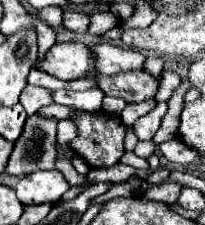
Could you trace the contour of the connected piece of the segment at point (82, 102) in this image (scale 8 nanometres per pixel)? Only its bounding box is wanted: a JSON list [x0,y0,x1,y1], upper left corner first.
[52,88,104,112]

